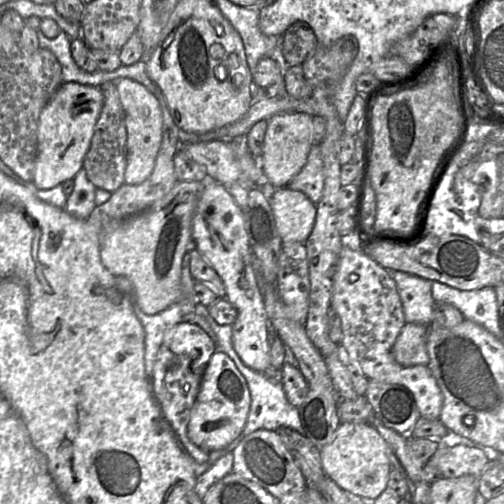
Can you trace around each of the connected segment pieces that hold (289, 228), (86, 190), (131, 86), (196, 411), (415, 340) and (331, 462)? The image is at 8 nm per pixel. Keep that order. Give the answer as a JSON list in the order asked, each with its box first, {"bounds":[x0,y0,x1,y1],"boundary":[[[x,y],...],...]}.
[{"bounds":[269,187,316,244],"boundary":[[[287,187],[275,189],[269,203],[283,244],[304,243],[315,222],[316,204],[301,192]]]},{"bounds":[63,168,96,219],"boundary":[[[83,168],[78,171],[73,181],[73,190],[67,196],[63,209],[76,218],[86,219],[96,207],[96,187],[90,182]]]},{"bounds":[112,79,162,185],"boundary":[[[131,79],[112,82],[119,93],[127,132],[124,184],[138,185],[151,174],[162,142],[162,113],[156,96],[141,83]]]},{"bounds":[187,351,251,451],"boundary":[[[216,351],[206,365],[187,426],[190,441],[203,451],[223,449],[242,431],[250,409],[251,398],[246,379],[233,360]]]},{"bounds":[391,323,429,367],"boundary":[[[406,323],[391,349],[394,360],[404,367],[429,363],[427,336],[429,325]]]},{"bounds":[320,423,391,501],"boundary":[[[340,423],[334,439],[320,450],[323,471],[342,490],[375,501],[387,488],[391,462],[385,440],[368,423]]]}]

